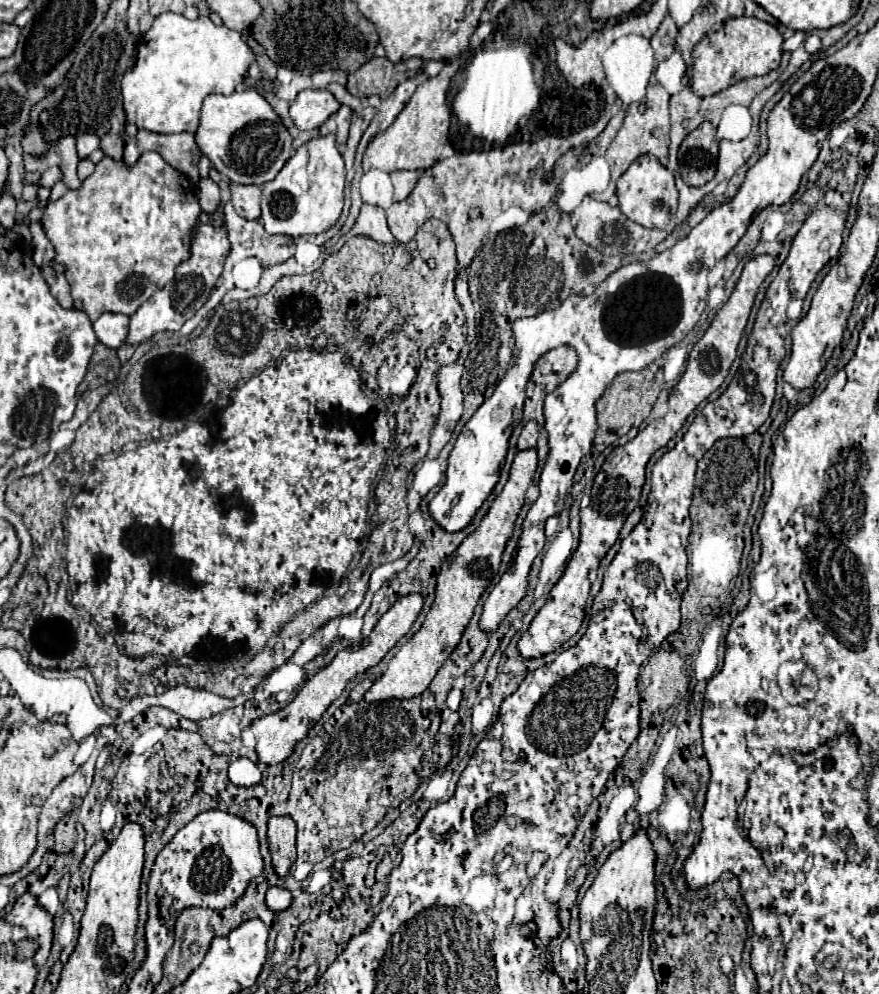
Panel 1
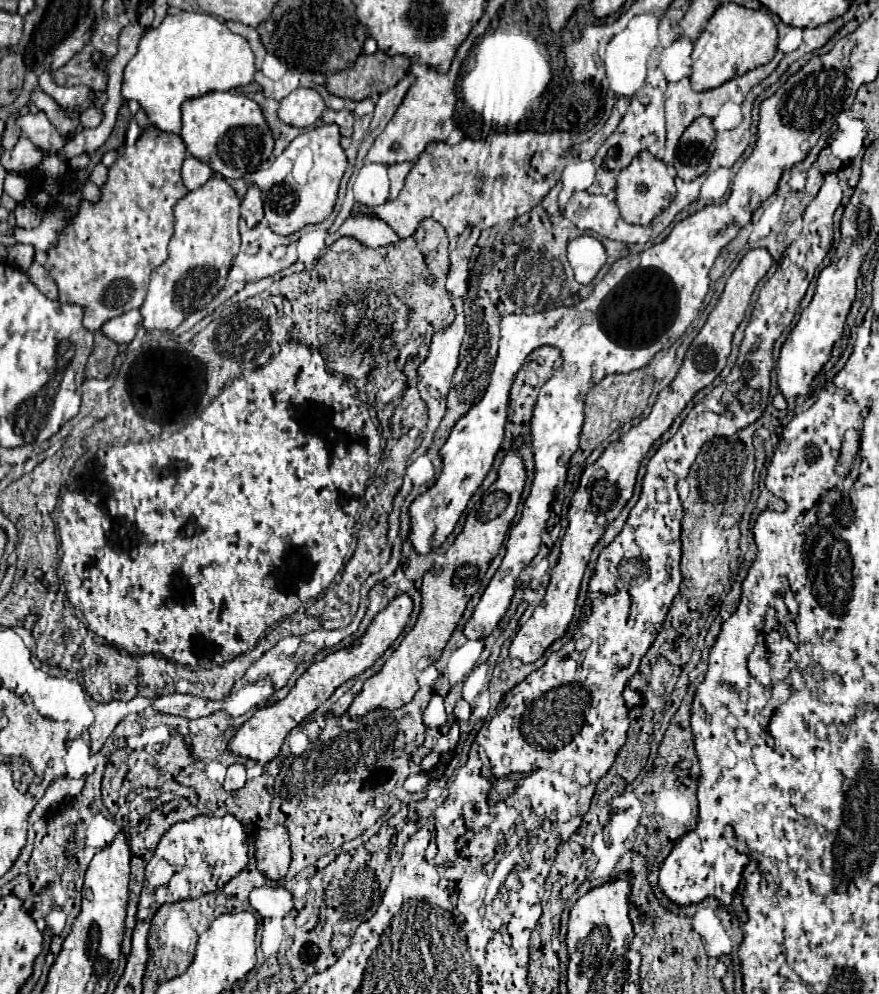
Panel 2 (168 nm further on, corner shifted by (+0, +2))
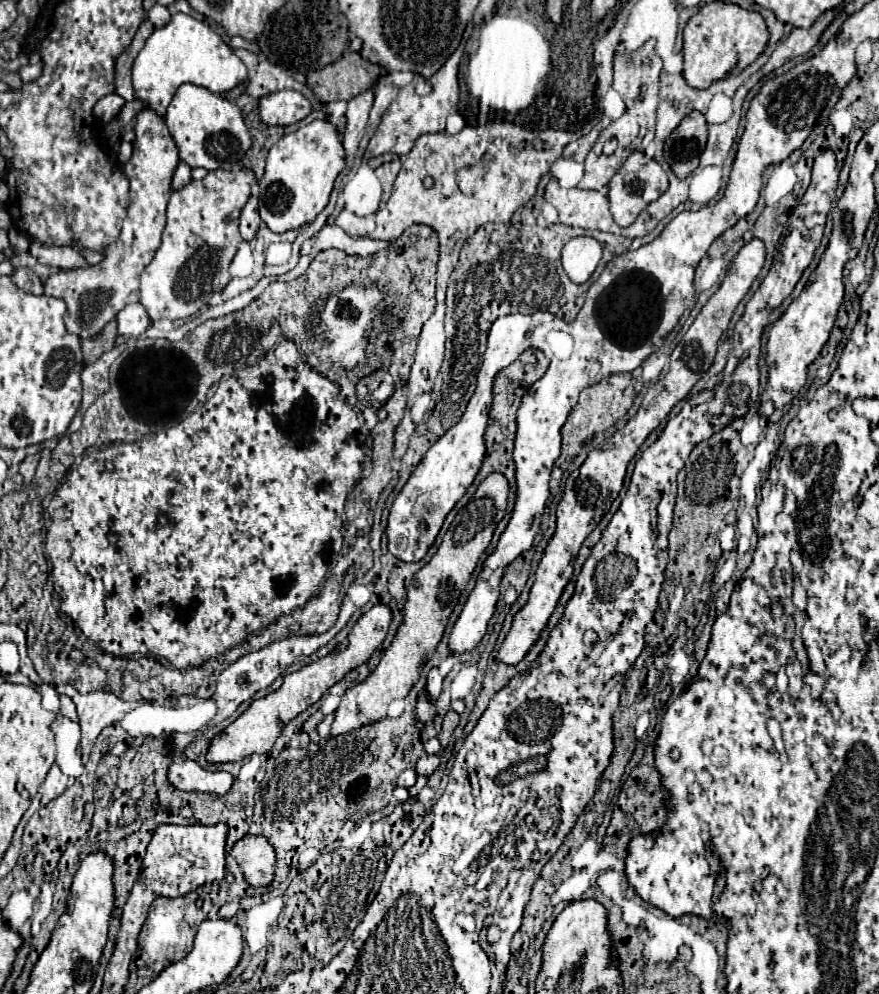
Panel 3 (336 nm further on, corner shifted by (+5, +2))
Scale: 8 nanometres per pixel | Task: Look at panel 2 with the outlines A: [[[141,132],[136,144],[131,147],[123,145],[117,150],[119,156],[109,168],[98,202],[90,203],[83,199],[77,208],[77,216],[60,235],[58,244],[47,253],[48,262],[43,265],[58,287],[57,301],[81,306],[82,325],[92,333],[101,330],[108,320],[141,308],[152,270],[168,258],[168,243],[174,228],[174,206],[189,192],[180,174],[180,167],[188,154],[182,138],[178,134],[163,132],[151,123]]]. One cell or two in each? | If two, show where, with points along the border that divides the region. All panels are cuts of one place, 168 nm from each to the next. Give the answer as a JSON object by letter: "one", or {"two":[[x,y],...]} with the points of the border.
{"A":"one"}

